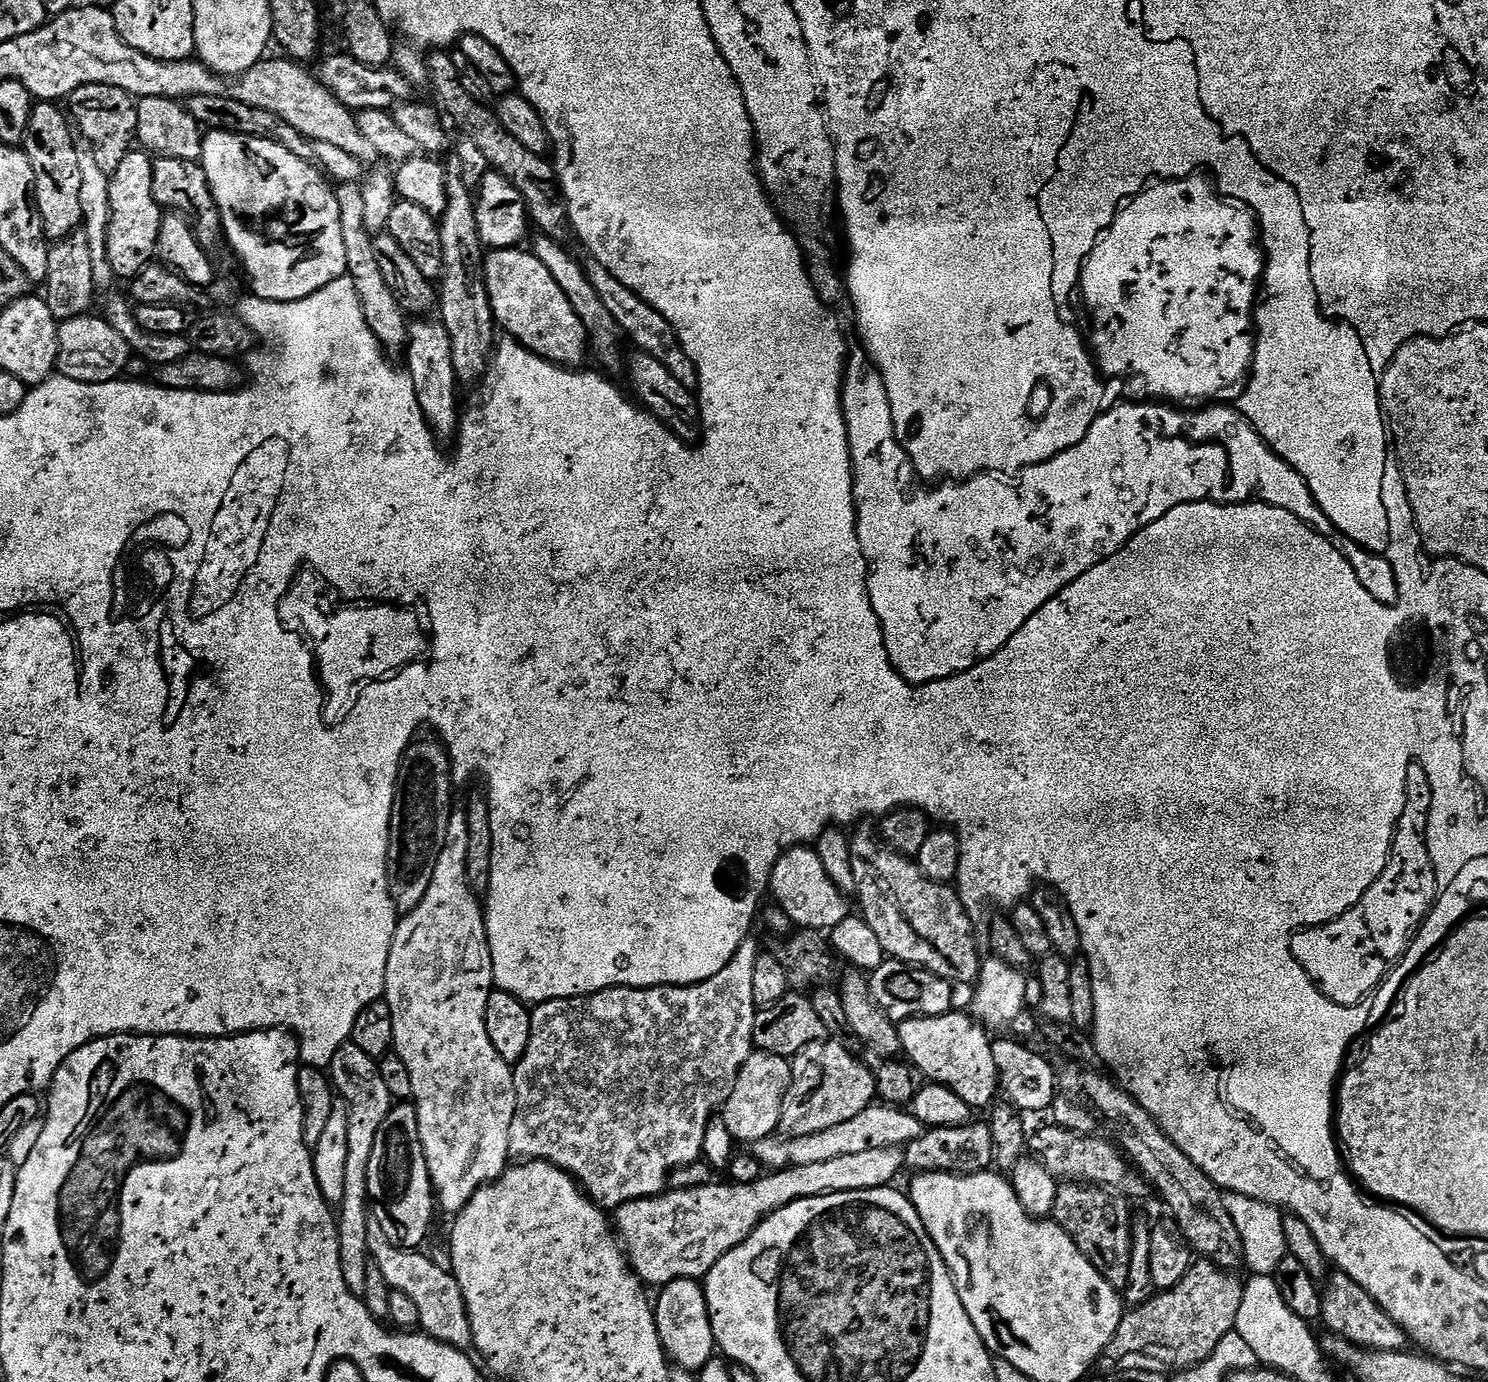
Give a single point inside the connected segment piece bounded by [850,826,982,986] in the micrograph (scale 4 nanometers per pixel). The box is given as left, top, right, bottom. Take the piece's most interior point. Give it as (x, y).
(917, 920)

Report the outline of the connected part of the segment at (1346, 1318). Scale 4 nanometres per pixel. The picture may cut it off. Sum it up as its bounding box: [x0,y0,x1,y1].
[1321,1270,1409,1352]

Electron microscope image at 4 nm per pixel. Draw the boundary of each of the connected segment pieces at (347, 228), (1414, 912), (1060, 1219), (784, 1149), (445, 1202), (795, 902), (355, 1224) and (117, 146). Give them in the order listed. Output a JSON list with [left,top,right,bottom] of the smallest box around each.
[[335,184,409,353],[1295,816,1437,1004],[1051,1182,1133,1290],[751,1102,926,1170],[382,810,516,1214],[770,846,850,930],[330,1043,394,1297],[66,84,138,174]]

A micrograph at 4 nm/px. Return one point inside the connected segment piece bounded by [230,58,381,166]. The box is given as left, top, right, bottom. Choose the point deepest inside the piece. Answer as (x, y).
(284, 87)

